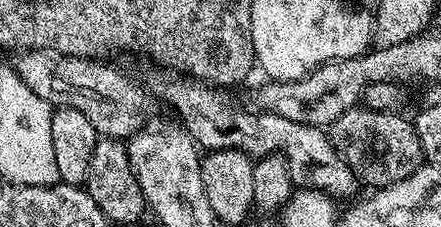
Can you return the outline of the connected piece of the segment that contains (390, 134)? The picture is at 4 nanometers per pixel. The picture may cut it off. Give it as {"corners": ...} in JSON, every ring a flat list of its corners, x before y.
{"corners":[[355,107,344,111,344,115,340,115,340,119,336,119,333,125,329,126,330,142,334,144,339,155,350,165,352,172,358,176,359,182,366,184,367,181,370,187,391,185,412,175,412,171,416,171,424,164,420,139,416,135,413,124,407,118,405,121,402,116,401,112,378,113,375,109]]}

